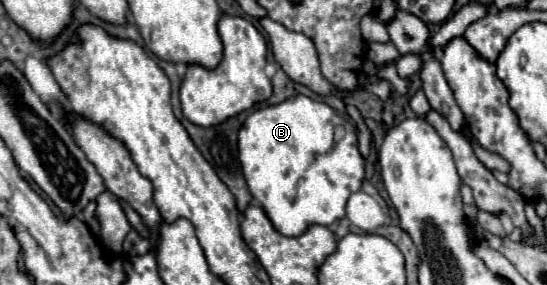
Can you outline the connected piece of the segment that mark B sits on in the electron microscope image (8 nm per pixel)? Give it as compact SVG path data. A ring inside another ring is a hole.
M304 95L292 97L280 105L254 111L238 133L240 163L250 193L264 207L272 225L286 237L300 237L310 225L332 225L344 217L348 195L358 191L364 181L364 159L358 151L354 125L340 117L330 105L312 101ZM344 125L344 137L334 139L334 127Z

